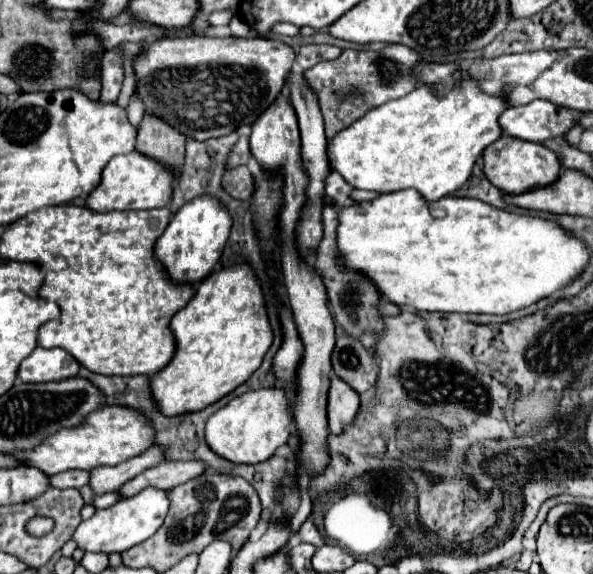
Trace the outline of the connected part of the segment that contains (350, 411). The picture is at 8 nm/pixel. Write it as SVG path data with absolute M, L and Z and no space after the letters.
M336 376L328 392L328 424L332 434L342 434L346 426L352 424L360 410L360 396Z

